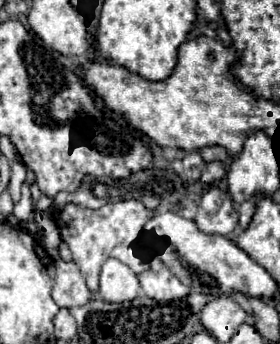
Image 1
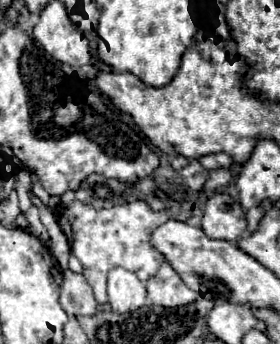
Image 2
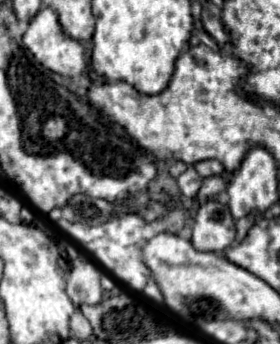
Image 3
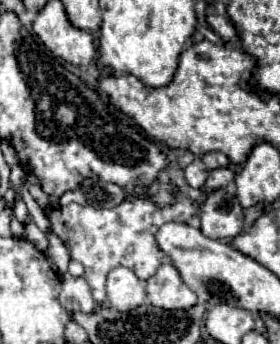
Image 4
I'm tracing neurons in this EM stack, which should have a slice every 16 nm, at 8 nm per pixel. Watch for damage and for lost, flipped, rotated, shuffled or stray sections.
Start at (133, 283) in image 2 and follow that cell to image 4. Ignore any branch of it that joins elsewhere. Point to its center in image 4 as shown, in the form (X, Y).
(126, 292)

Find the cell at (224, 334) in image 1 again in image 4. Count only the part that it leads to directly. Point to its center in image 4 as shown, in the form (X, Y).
(227, 325)

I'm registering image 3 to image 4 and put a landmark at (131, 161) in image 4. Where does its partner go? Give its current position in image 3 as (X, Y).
(122, 173)

